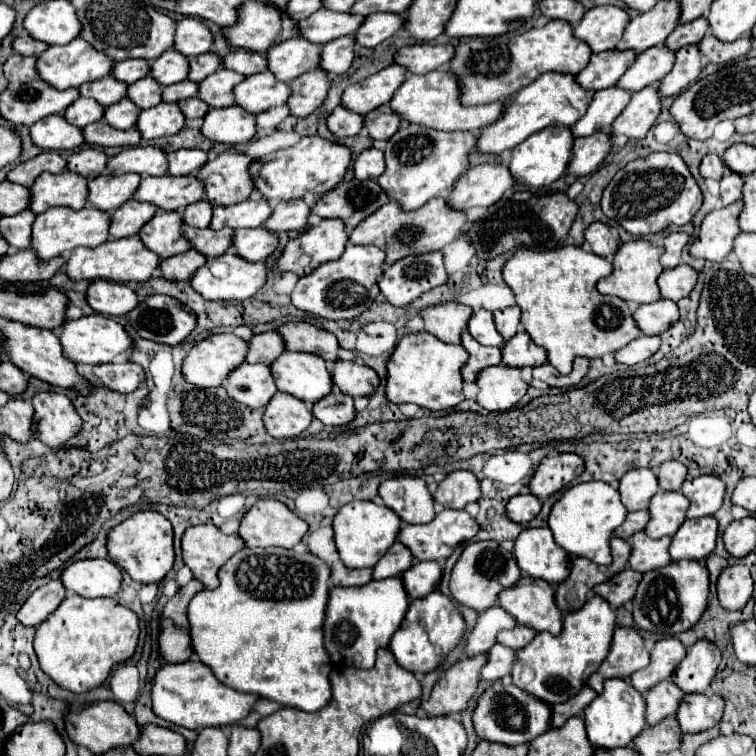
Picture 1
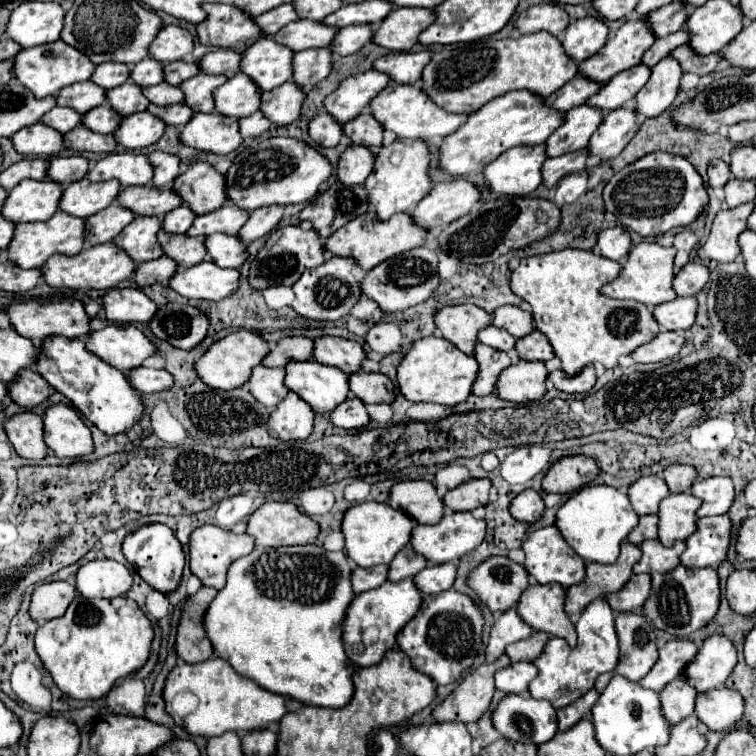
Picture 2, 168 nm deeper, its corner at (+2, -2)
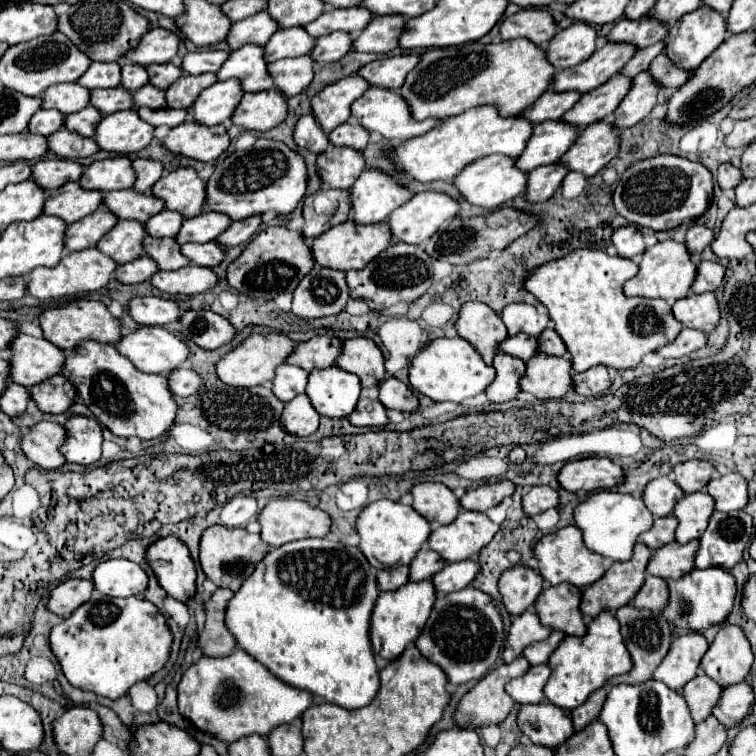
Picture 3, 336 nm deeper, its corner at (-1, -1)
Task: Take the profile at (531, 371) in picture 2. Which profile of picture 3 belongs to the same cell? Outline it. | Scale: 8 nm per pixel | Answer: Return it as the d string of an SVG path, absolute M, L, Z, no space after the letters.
M545 353L537 359L529 359L521 389L533 393L539 399L561 399L573 389L571 361L563 357L549 357Z

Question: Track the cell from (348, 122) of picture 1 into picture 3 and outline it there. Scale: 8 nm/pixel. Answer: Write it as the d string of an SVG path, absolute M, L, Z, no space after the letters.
M313 115L299 117L299 121L295 123L295 129L293 129L293 139L295 139L297 147L307 149L311 153L321 153L321 151L325 151L325 147L329 147L327 133L323 133L321 127L317 127Z

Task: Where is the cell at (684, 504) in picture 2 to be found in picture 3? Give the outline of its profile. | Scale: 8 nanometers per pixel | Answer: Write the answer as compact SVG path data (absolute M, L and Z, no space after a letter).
M707 491L685 495L675 507L675 517L679 519L679 527L675 533L677 541L689 543L691 539L699 539L707 529L713 511L715 511L715 501L713 497L707 495Z

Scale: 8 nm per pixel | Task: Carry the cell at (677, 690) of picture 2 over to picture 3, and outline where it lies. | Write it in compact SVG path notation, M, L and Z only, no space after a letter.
M699 673L695 679L691 679L683 687L683 695L689 703L689 709L691 709L695 723L701 723L711 715L713 707L717 705L719 697L721 697L721 685L715 683L705 673Z

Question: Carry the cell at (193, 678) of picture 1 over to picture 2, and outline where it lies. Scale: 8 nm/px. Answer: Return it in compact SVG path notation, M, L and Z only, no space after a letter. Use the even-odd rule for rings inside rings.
M218 656L198 662L198 664L178 662L166 678L162 698L166 702L166 712L174 718L174 722L178 726L182 726L192 736L206 736L206 738L220 736L228 730L248 732L248 730L264 728L270 722L278 722L286 714L284 704L288 700L280 694L272 694L272 692L260 688L258 684L252 684L252 680L238 676L230 668L230 664L220 660ZM178 694L186 694L186 698L188 698L188 714L186 716L180 716L172 708L172 700Z

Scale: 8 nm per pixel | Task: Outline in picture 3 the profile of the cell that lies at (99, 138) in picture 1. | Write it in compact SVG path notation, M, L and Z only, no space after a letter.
M65 127L55 131L53 135L49 135L47 145L49 145L51 153L55 153L57 157L63 157L63 159L79 159L79 157L89 157L89 155L97 153L97 143L93 143L93 139L71 133Z

